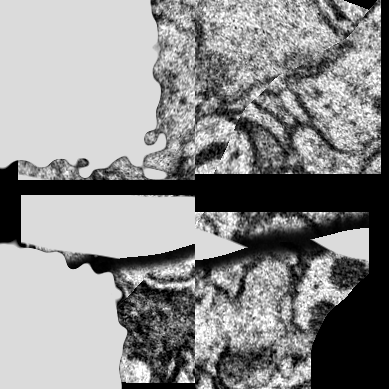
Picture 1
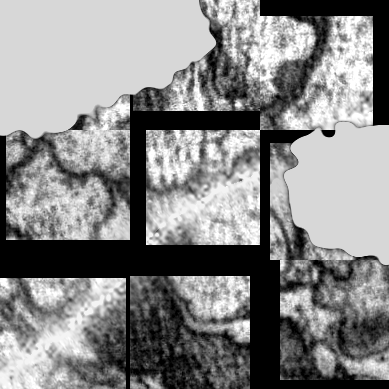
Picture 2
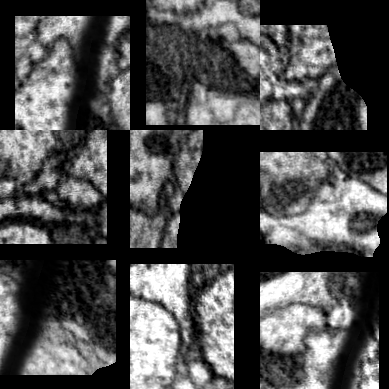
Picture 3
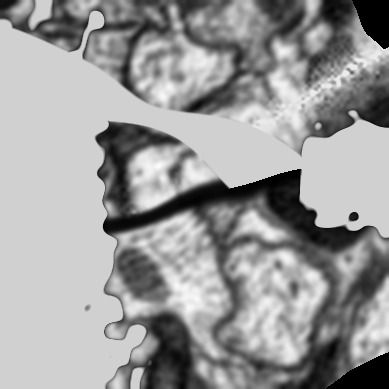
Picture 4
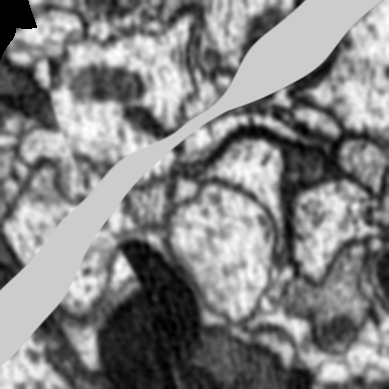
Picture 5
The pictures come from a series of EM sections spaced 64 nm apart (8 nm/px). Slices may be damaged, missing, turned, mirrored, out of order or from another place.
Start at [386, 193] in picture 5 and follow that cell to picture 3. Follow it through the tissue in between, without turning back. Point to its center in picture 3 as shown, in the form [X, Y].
[315, 49]

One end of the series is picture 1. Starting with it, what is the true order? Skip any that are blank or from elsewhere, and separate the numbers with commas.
1, 2, 4, 3, 5

